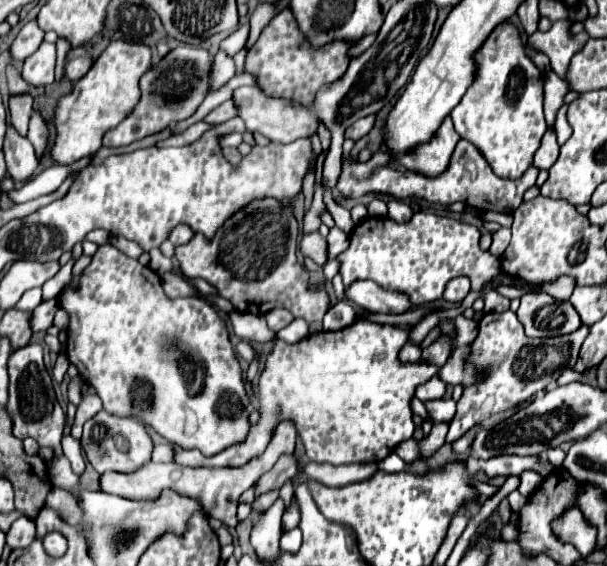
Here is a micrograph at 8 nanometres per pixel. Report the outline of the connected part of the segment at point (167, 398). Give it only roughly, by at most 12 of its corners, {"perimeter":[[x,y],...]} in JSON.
{"perimeter":[[103,244],[69,356],[105,410],[215,456],[251,426],[225,320]]}

